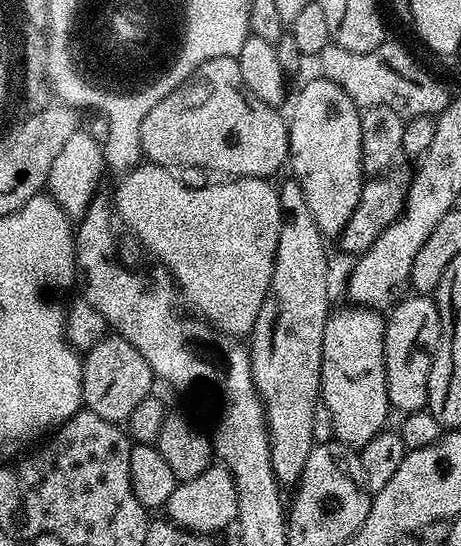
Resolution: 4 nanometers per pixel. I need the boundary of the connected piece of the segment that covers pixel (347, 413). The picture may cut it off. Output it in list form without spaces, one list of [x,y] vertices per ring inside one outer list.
[[[349,304],[348,309],[329,312],[326,331],[322,335],[322,367],[320,368],[320,401],[330,411],[334,423],[334,437],[342,445],[359,447],[374,435],[384,432],[389,424],[388,392],[386,391],[386,367],[384,366],[385,318],[375,309]]]

